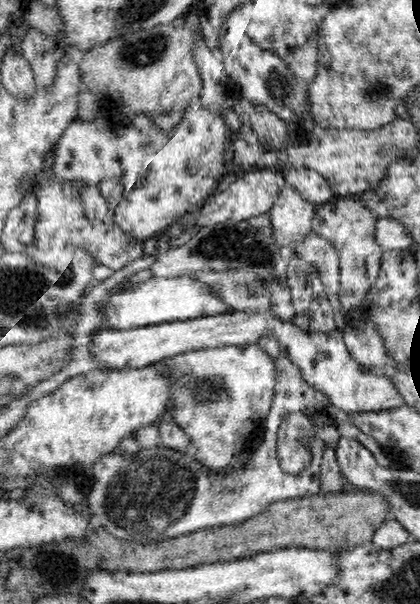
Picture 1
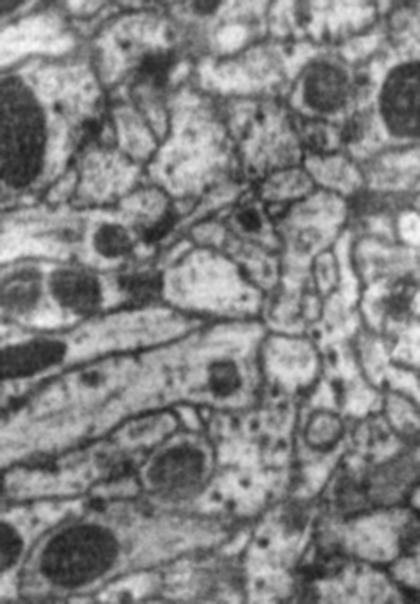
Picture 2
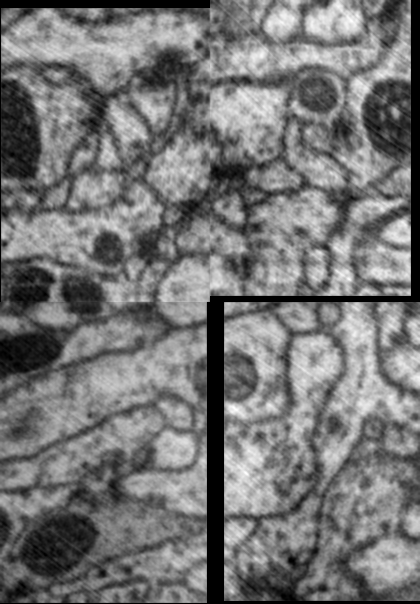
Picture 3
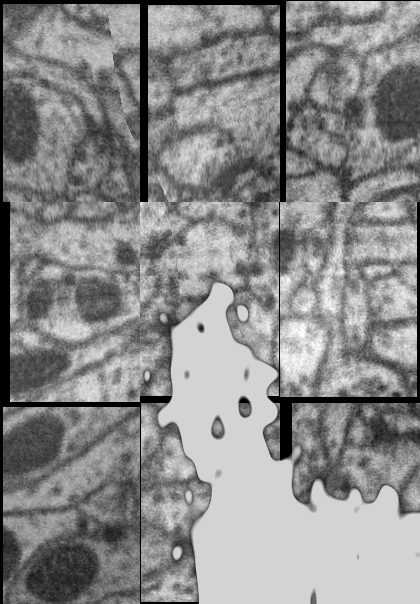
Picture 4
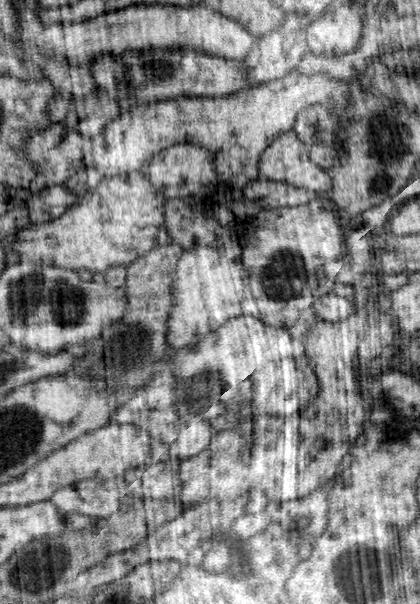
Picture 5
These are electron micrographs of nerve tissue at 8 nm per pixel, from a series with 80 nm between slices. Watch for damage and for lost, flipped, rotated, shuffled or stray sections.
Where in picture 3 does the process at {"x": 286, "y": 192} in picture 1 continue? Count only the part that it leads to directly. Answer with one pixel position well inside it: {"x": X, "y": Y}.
{"x": 290, "y": 222}

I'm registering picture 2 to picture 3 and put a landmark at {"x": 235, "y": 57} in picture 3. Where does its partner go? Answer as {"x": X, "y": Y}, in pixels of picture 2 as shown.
{"x": 233, "y": 67}

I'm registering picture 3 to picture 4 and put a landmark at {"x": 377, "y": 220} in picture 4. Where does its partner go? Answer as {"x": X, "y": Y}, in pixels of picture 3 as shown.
{"x": 391, "y": 245}

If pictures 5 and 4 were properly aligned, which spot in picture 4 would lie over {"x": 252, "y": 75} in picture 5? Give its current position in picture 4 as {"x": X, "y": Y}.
{"x": 274, "y": 47}

